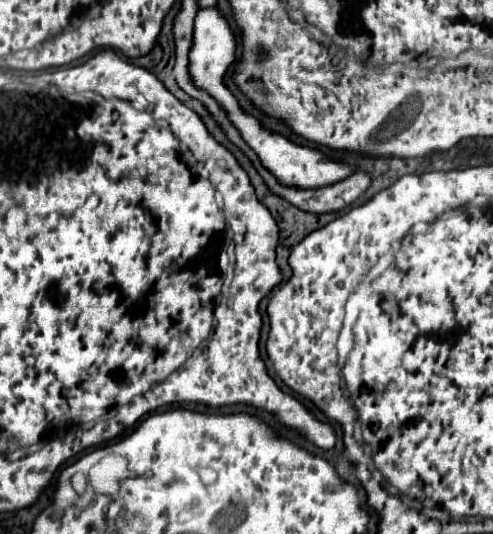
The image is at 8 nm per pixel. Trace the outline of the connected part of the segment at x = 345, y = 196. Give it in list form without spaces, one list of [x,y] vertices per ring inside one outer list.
[[[366,170],[354,172],[354,176],[348,176],[336,184],[322,186],[316,190],[300,190],[292,186],[280,184],[280,196],[286,198],[290,204],[298,206],[300,210],[322,214],[322,212],[336,212],[342,208],[348,208],[358,200],[360,194],[364,194],[372,184],[372,176]]]

